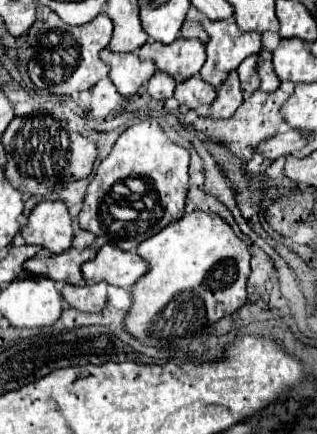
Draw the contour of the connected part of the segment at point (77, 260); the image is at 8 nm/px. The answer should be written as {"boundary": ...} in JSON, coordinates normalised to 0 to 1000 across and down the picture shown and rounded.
{"boundary":[[[271,567],[271,571],[215,571],[196,585],[151,585],[126,581],[120,590],[82,599],[76,622],[101,636],[145,636],[183,650],[208,654],[252,654],[259,650],[259,627],[252,613],[303,590],[309,571],[303,567]]]}

